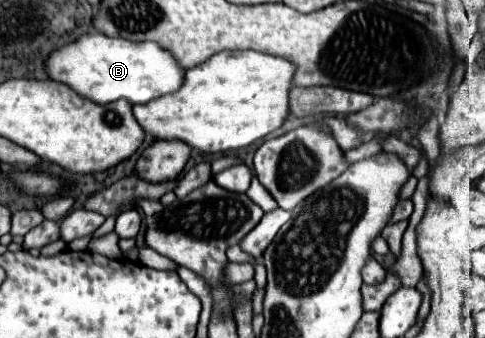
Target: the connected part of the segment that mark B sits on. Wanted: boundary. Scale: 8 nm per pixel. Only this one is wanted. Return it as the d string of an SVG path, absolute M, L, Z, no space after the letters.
M87 33L73 45L53 53L49 59L49 77L53 81L69 83L79 95L103 105L117 99L147 103L179 91L185 83L185 67L181 67L179 61L155 41L135 43L121 37L107 37L103 33Z

